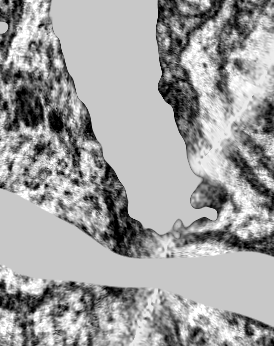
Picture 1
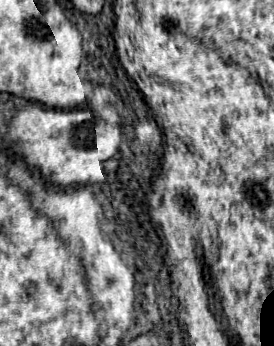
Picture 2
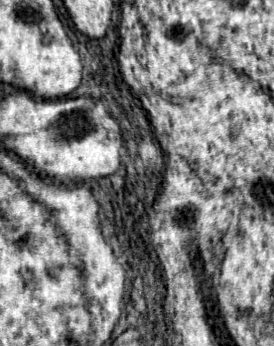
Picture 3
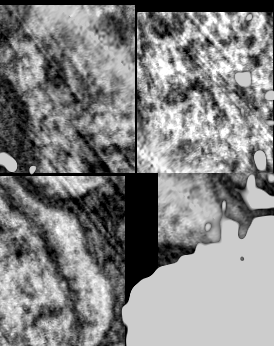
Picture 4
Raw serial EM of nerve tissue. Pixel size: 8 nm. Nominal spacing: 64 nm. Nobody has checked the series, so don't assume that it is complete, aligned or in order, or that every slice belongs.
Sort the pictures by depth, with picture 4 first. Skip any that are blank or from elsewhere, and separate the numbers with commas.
4, 1, 3, 2

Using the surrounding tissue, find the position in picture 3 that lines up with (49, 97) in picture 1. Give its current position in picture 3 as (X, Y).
(241, 206)

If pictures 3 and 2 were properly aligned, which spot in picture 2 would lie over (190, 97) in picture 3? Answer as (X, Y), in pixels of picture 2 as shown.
(179, 81)

